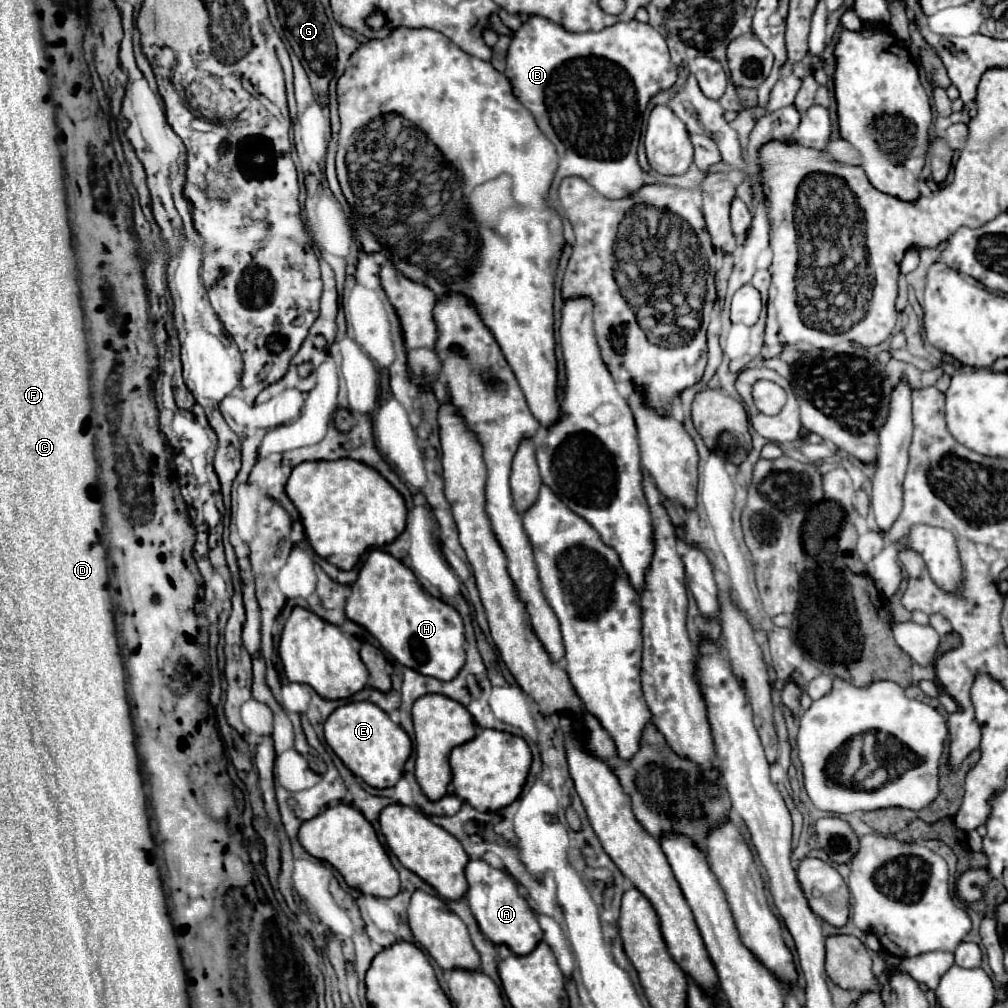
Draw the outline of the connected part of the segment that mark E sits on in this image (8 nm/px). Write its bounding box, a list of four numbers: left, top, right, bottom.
[325,702,411,788]

